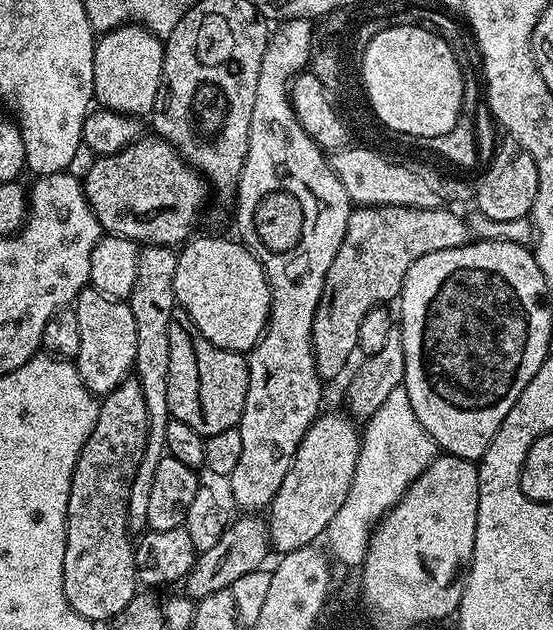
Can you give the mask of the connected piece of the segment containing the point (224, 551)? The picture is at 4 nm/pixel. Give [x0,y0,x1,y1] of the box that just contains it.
[185,515,272,602]

